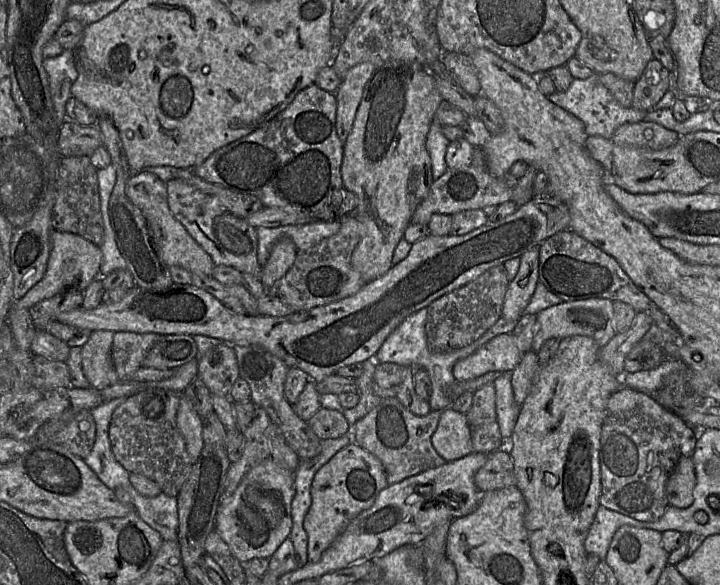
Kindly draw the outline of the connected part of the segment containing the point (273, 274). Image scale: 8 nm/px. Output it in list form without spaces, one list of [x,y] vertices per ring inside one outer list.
[[[289,237],[280,238],[273,245],[269,258],[260,275],[260,281],[269,289],[277,280],[282,278],[293,265],[297,248]]]

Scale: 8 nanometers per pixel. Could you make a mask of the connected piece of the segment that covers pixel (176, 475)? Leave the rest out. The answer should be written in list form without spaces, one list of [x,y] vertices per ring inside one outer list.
[[[152,389],[142,391],[128,397],[115,409],[109,425],[109,440],[116,460],[129,473],[146,476],[160,486],[161,493],[173,497],[178,496],[194,465],[190,461],[184,438],[176,424],[179,405],[180,394],[172,390]]]

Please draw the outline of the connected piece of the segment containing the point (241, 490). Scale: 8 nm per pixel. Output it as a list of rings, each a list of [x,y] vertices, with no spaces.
[[[268,457],[249,470],[233,493],[221,501],[215,530],[242,564],[254,558],[269,559],[289,536],[291,504],[295,495],[294,476],[295,472]]]

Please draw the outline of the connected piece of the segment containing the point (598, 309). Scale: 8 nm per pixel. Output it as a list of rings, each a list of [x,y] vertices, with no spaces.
[[[588,298],[561,302],[536,314],[531,350],[537,354],[545,341],[549,339],[561,340],[572,336],[588,336],[602,348],[615,335],[612,320],[613,302],[609,299]]]

